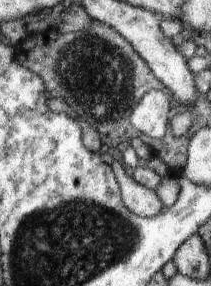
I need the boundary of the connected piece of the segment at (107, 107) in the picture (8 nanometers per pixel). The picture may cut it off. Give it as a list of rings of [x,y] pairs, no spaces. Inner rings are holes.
[[[92,20],[88,30],[76,30],[63,34],[54,33],[48,29],[46,32],[30,33],[18,44],[18,63],[24,68],[38,74],[44,85],[48,99],[63,99],[76,115],[93,125],[100,134],[102,143],[108,147],[117,146],[131,140],[137,133],[130,123],[129,114],[133,107],[136,107],[141,97],[150,90],[162,90],[168,93],[168,89],[153,74],[142,56],[139,56],[132,44],[120,35],[113,27]]]

